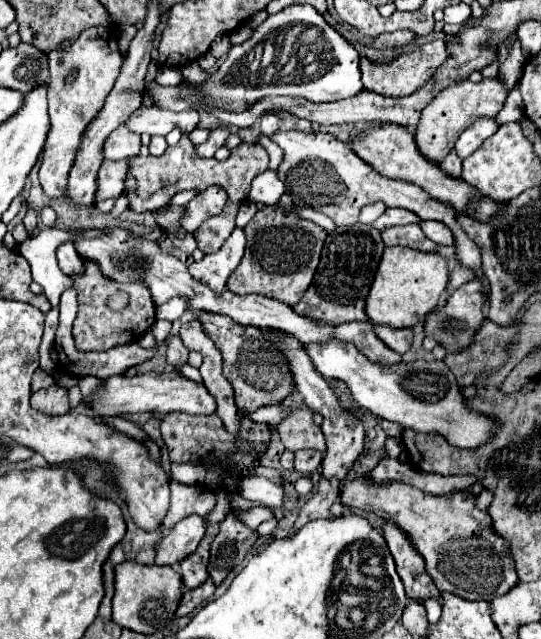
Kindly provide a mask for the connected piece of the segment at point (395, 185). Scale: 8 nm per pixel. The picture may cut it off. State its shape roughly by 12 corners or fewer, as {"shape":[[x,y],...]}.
{"shape":[[276,132],[294,204],[358,222],[384,202],[454,230],[456,258],[484,276],[454,208],[380,176],[324,132]]}

